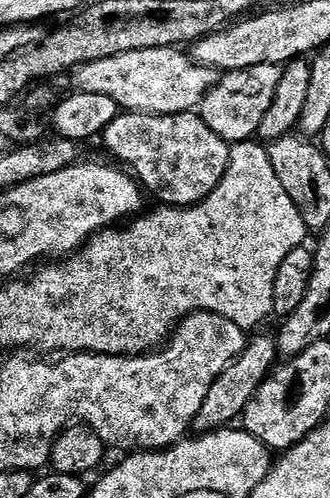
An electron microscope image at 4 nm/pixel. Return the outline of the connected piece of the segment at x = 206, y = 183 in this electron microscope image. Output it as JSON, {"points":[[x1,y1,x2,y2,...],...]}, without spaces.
{"points":[[134,111,118,113,115,121,107,125,103,142,118,159,114,160,128,168,138,184,148,194,150,191,161,205,196,207,208,195,218,191,219,181,229,173,231,144,219,137,219,133,207,129,200,114,192,111,174,115,148,115]]}

